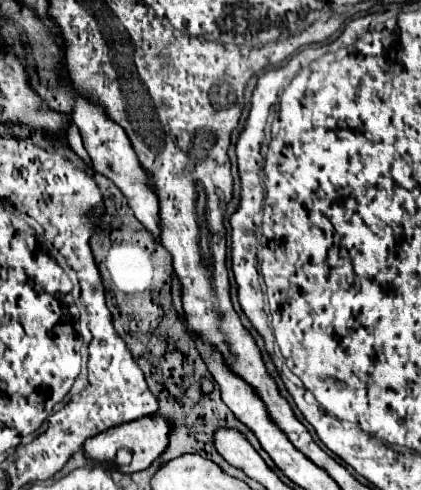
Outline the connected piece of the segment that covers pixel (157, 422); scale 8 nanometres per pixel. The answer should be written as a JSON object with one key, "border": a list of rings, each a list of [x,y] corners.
{"border":[[[146,416],[146,418],[138,418],[134,422],[126,422],[122,426],[114,426],[90,440],[84,442],[82,446],[82,452],[88,460],[92,460],[94,464],[100,464],[104,460],[114,460],[118,448],[124,448],[124,450],[130,450],[132,454],[132,462],[126,464],[126,466],[118,466],[118,472],[122,474],[132,474],[132,472],[138,472],[138,470],[144,470],[148,468],[160,454],[162,450],[166,448],[166,442],[168,442],[168,432],[170,432],[170,426],[166,422],[166,418],[158,418],[158,416]]]}

